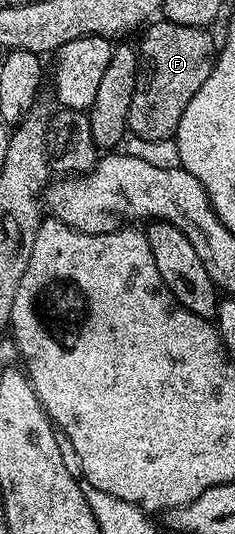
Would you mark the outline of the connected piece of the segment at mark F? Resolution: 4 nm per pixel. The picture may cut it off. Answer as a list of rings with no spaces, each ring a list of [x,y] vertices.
[[[163,18],[152,23],[143,29],[144,37],[141,38],[140,44],[138,43],[138,75],[134,92],[130,98],[128,132],[133,136],[151,140],[167,140],[175,133],[186,102],[190,102],[190,98],[198,90],[198,86],[202,86],[202,82],[210,76],[210,70],[215,68],[218,44],[217,41],[216,44],[212,41],[211,31],[208,28],[178,26]]]

